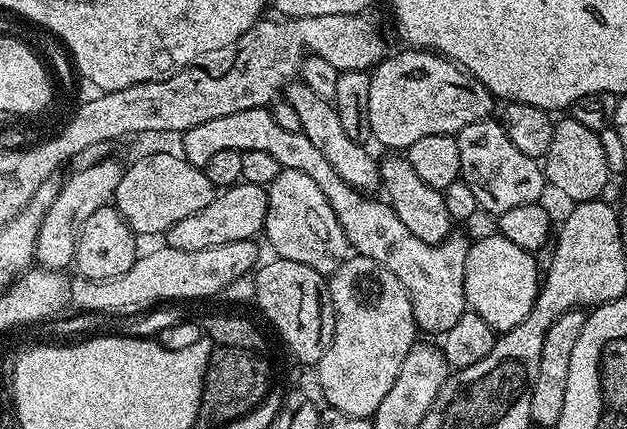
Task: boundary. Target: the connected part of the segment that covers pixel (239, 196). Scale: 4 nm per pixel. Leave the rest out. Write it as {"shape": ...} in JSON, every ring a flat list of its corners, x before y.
{"shape":[[240,181,234,186,226,186,220,192,214,193,211,204,207,204,207,208,199,208,199,212,191,212,191,216,179,220,179,224,171,224,171,228,163,235,163,242,171,248,179,248,179,252,199,252,203,248,219,248,223,244,235,244,235,240,256,239,264,231,266,220,266,187]]}

